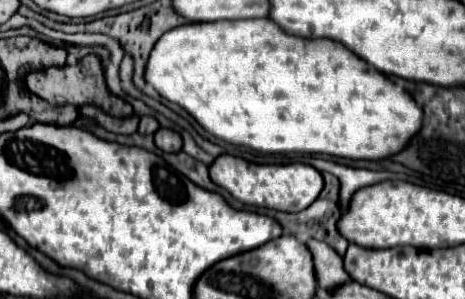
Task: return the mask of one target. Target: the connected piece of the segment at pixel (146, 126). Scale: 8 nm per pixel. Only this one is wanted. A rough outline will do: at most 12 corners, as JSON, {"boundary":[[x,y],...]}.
{"boundary":[[142,117],[138,125],[140,135],[158,131],[156,119]]}

